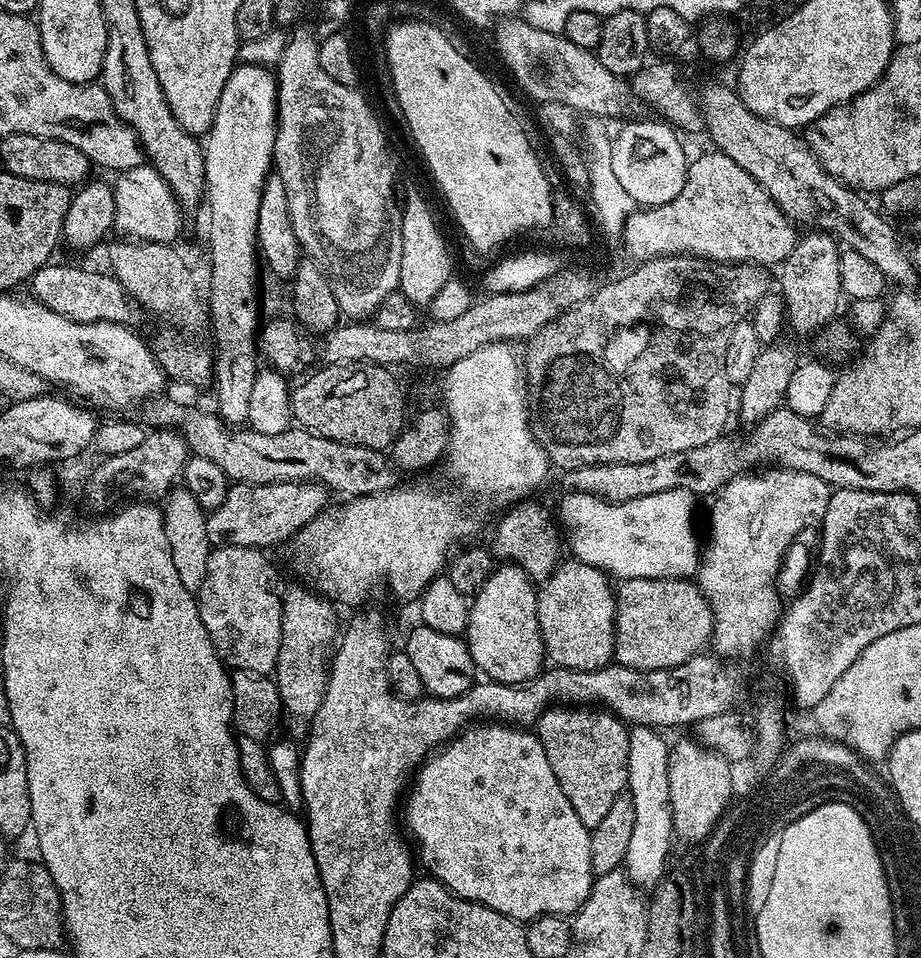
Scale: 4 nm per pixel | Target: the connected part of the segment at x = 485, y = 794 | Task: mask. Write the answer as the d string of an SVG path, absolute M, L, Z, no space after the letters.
M503 722L469 724L463 732L459 732L443 748L433 752L416 769L402 804L402 820L403 823L404 820L408 823L407 835L414 841L419 867L421 864L428 871L425 873L431 879L438 881L439 884L445 884L454 895L460 896L463 900L481 904L490 910L498 910L498 914L506 914L511 920L531 922L540 916L571 917L583 906L592 889L594 873L590 862L591 831L584 825L582 818L574 814L574 806L570 806L570 798L562 794L562 786L558 786L558 778L554 778L554 770L550 770L546 750L542 750L542 742L536 737L535 731L525 730L520 726L509 726Z

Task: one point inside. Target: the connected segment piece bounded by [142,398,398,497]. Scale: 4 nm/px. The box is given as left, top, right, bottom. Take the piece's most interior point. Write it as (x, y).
(296, 455)

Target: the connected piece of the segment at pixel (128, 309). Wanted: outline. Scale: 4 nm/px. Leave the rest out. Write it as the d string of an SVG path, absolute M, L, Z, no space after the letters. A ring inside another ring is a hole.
M49 262L37 270L30 281L30 292L47 308L70 318L74 322L114 322L131 325L134 301L116 277L104 272L91 272L88 268L71 268L68 264Z

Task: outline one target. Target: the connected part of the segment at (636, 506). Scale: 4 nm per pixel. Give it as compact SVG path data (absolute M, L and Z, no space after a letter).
M575 490L560 500L558 524L566 537L566 544L572 547L571 555L583 564L594 566L608 573L617 581L634 578L655 580L682 580L697 575L702 559L702 540L696 537L697 497L686 490L666 490L662 494L648 494L646 498L628 500L625 504L613 504L589 492Z

